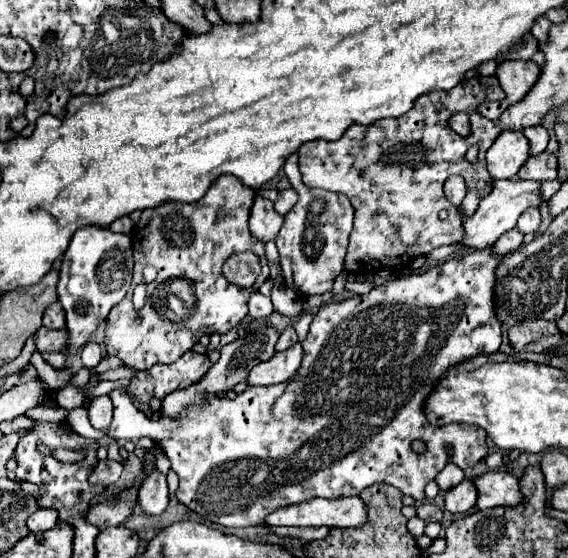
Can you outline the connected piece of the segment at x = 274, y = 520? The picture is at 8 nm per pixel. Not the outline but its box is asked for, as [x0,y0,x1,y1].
[267,498,367,528]

